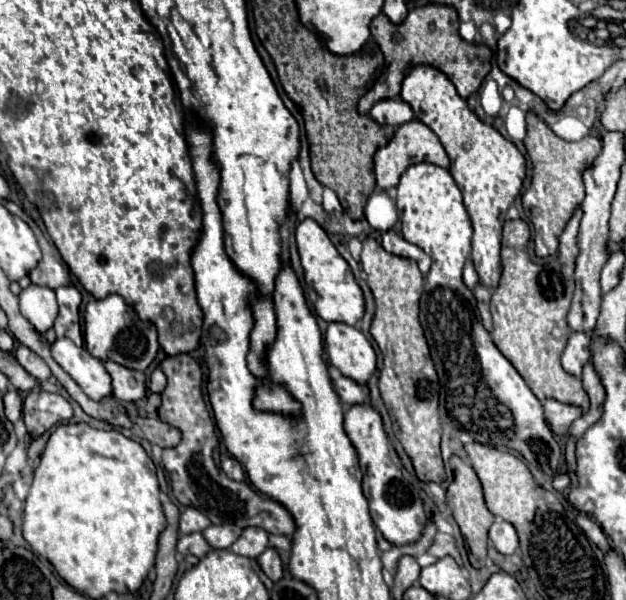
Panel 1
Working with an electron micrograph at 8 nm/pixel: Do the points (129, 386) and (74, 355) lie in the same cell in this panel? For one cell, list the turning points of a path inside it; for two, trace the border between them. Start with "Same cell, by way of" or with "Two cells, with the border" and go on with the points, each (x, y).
Two cells, with the border (104, 363), (106, 370), (110, 373), (110, 376), (112, 377), (113, 395)

